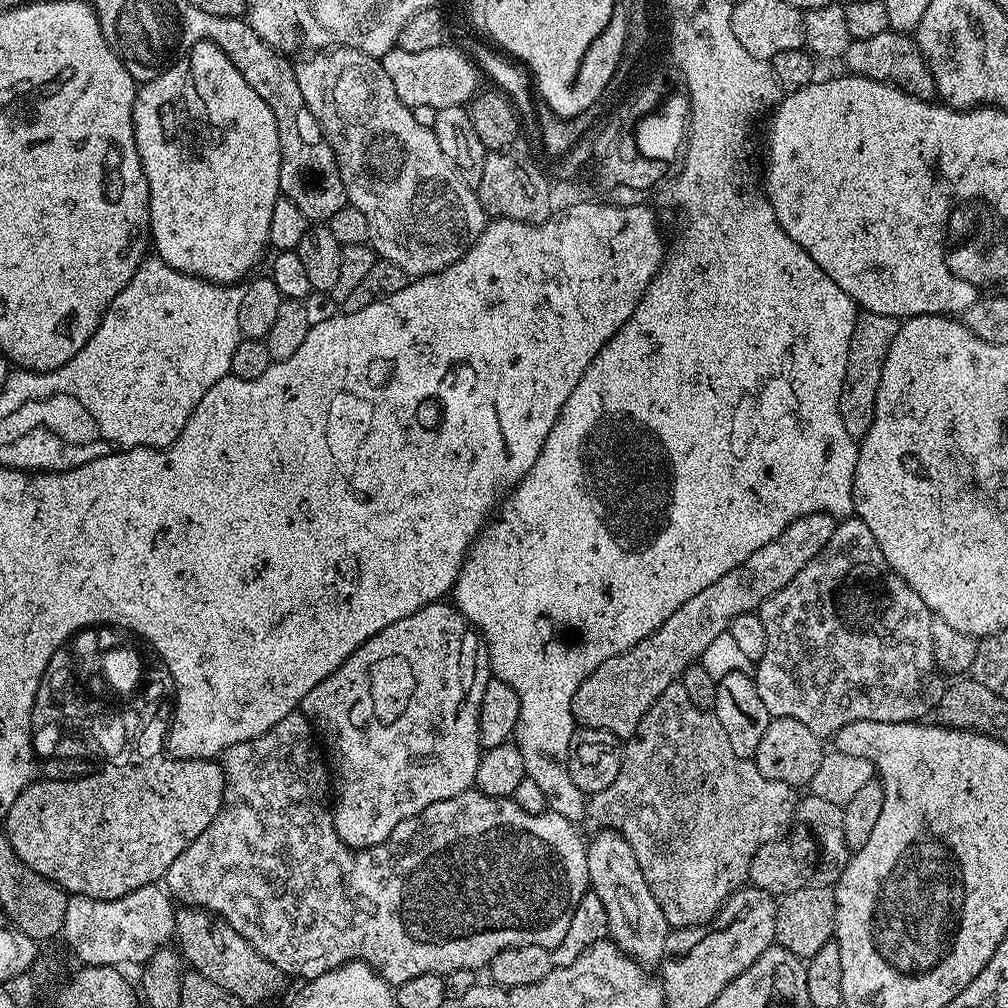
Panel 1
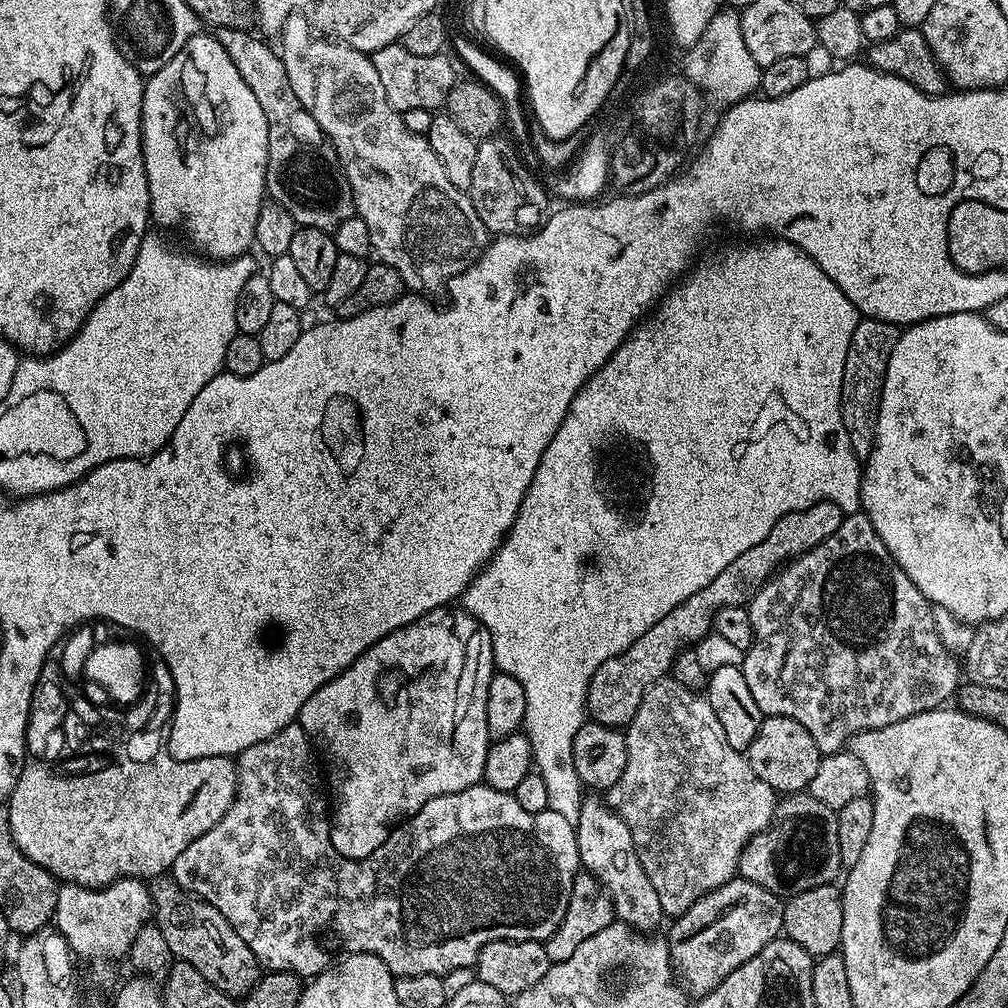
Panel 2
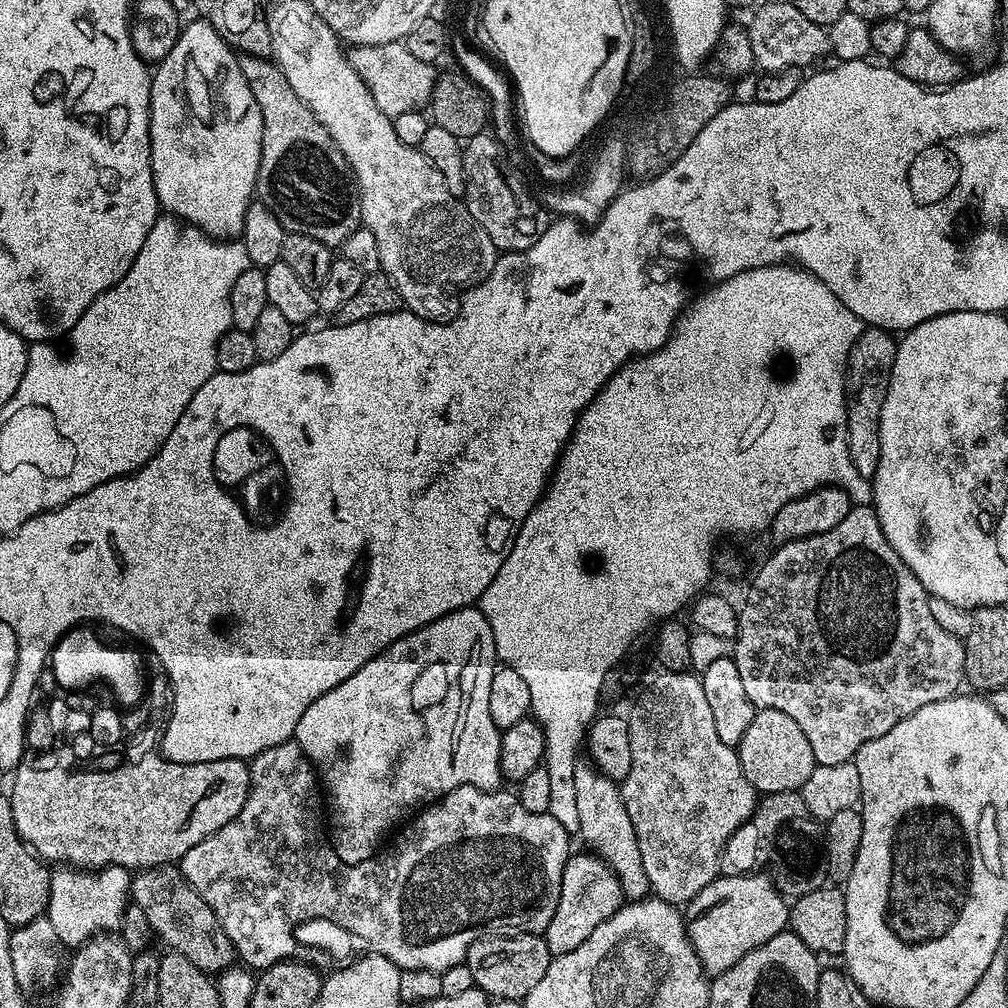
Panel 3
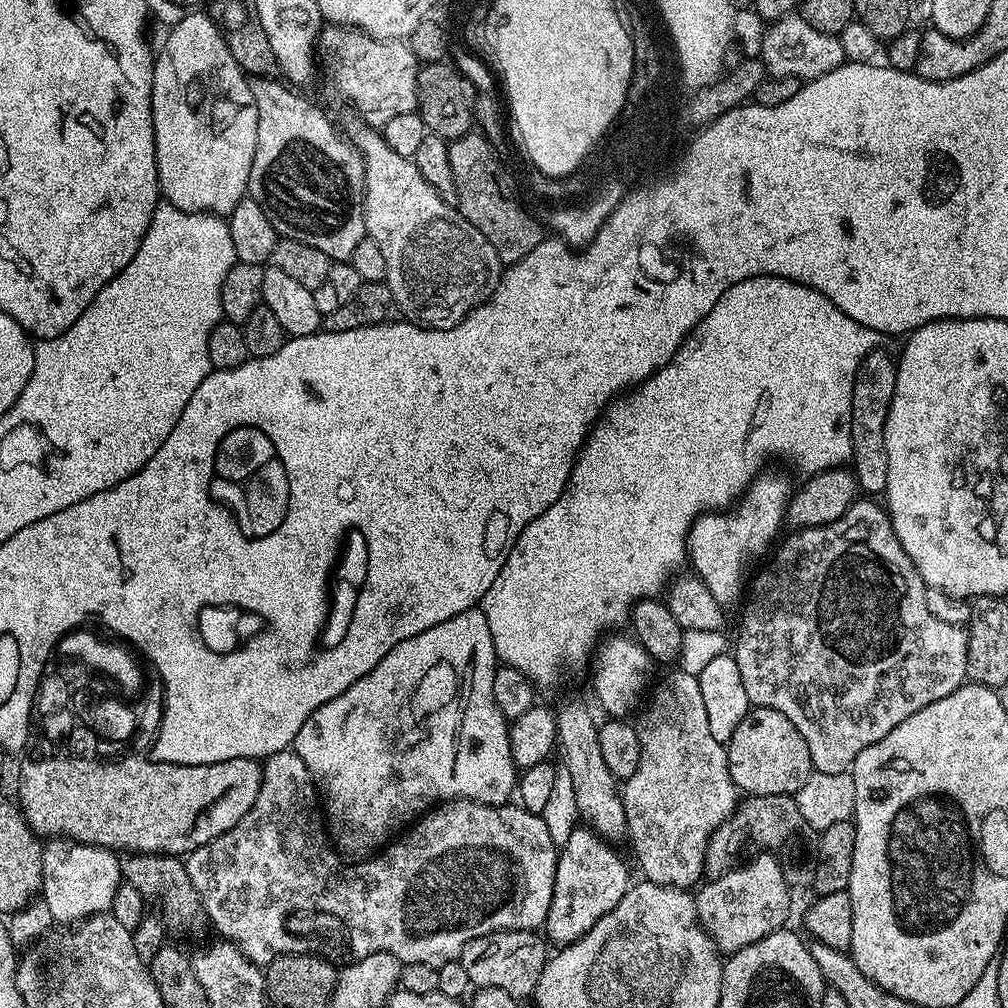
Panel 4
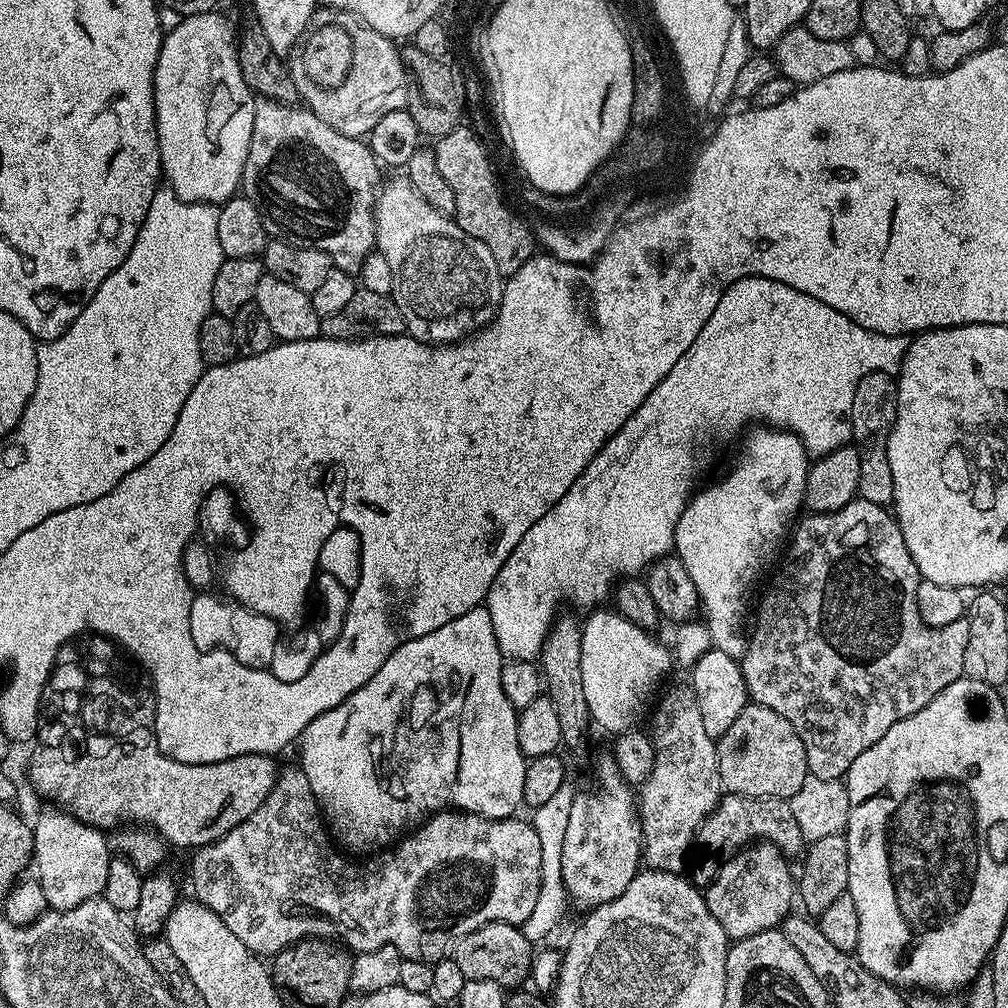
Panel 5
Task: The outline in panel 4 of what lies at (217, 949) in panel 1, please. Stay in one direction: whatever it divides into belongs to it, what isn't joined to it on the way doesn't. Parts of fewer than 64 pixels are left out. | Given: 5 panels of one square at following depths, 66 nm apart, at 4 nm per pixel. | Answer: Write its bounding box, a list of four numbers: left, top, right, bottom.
[120,853,205,933]

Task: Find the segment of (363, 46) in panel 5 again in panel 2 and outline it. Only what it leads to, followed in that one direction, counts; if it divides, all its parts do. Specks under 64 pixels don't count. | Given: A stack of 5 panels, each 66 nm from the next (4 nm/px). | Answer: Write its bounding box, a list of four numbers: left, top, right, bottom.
[371,42,458,113]

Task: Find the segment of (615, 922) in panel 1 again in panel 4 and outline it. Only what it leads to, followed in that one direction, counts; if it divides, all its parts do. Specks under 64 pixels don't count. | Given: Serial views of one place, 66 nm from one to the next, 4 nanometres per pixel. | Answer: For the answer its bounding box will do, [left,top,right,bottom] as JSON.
[556,698,627,842]

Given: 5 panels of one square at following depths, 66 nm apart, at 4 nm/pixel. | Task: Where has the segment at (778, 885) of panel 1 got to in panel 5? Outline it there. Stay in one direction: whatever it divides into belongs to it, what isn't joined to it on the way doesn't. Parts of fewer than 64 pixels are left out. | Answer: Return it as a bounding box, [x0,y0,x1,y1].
[690,795,806,886]

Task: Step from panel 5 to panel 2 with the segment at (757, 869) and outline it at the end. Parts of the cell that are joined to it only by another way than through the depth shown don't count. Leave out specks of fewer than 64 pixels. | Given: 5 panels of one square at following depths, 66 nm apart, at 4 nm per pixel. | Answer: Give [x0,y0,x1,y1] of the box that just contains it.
[666,878,784,998]

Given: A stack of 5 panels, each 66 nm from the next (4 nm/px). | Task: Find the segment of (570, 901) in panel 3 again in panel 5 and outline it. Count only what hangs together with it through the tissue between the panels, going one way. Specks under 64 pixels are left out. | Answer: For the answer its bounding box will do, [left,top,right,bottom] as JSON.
[562,750,644,910]

